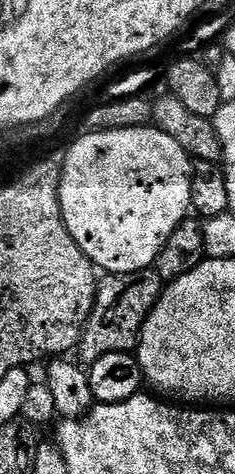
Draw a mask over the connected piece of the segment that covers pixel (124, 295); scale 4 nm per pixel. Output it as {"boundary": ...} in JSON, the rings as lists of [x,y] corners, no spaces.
{"boundary":[[[154,267],[142,268],[139,272],[104,275],[99,281],[99,293],[95,295],[91,317],[83,327],[83,337],[77,349],[78,359],[90,366],[97,362],[97,358],[105,358],[105,354],[134,353],[139,347],[139,335],[143,333],[145,322],[164,287],[165,281],[155,273]]]}

